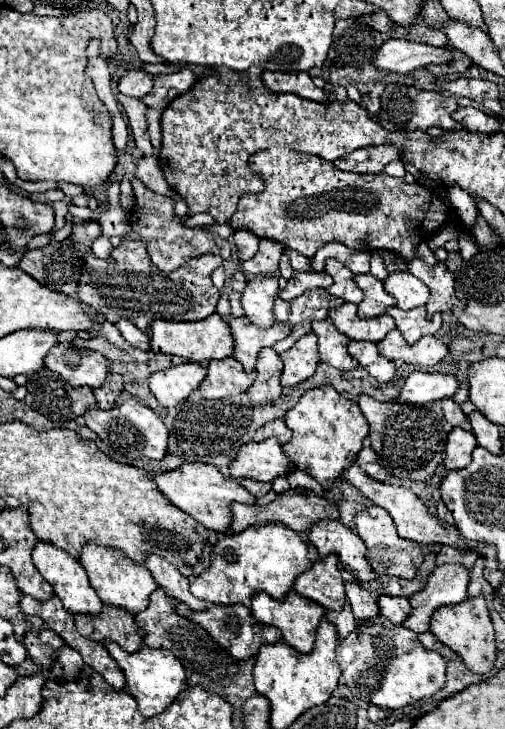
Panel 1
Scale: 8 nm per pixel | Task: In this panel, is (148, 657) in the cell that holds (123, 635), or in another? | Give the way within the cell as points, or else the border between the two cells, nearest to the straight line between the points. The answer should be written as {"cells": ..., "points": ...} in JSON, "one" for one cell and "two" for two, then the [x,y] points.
{"cells":"two","points":[[103,643],[106,639],[111,639],[119,644],[123,650],[130,653],[137,652],[143,645]]}

